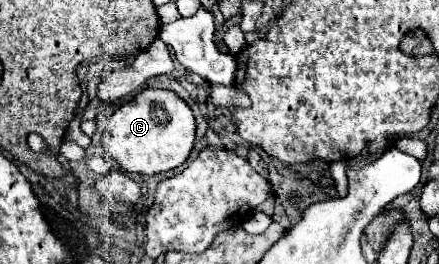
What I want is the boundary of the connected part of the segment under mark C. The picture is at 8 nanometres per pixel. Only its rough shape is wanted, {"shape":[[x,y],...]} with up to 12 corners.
{"shape":[[167,89],[121,103],[103,147],[125,171],[179,167],[195,143],[189,105]]}

